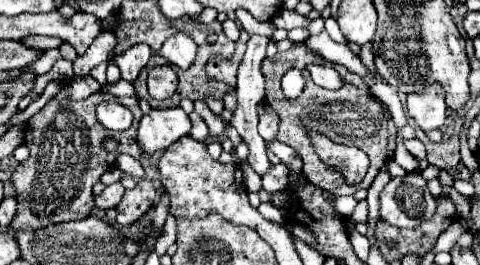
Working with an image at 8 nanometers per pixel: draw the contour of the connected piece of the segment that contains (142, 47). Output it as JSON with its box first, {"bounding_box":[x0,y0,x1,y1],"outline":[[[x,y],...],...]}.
{"bounding_box":[112,43,152,81],"outline":[[[138,43],[136,47],[130,47],[128,51],[124,51],[124,55],[112,57],[120,71],[122,71],[122,79],[126,81],[136,81],[136,77],[140,75],[140,71],[148,65],[152,55],[152,49],[146,43]]]}

